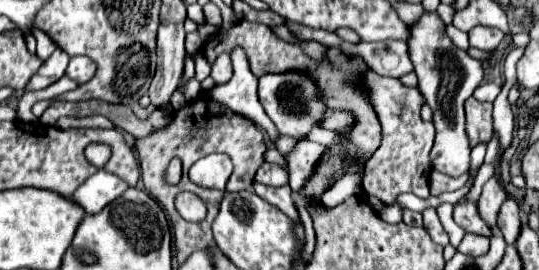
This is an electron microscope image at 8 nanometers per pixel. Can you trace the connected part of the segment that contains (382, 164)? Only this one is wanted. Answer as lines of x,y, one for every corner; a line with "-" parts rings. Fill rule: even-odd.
363,70
359,88
365,92
381,124
381,146
365,164
363,190
367,196
379,198
385,206
393,206
399,194
411,192
419,198
429,196
429,152
435,138
435,128
419,114
421,96
417,88
405,88
397,78
379,76
373,70

